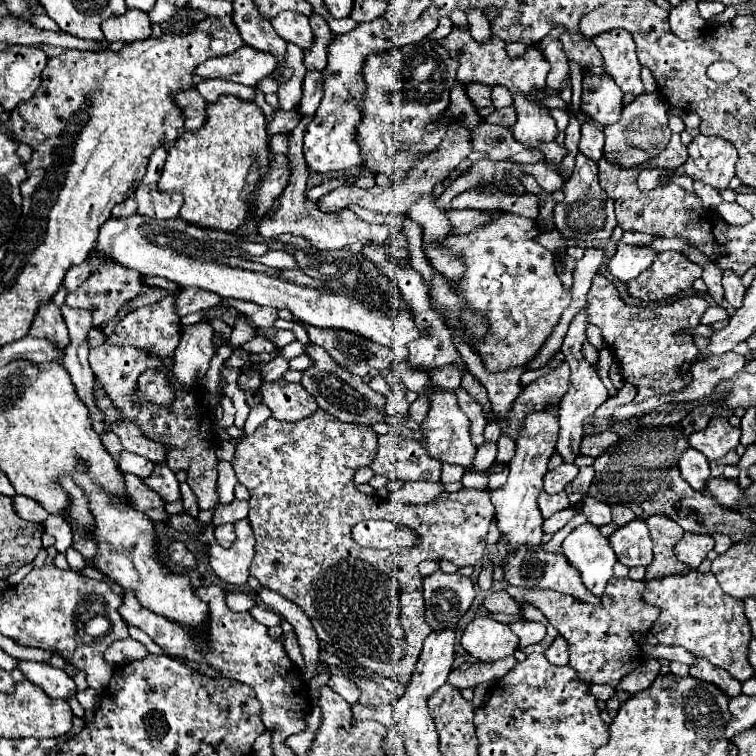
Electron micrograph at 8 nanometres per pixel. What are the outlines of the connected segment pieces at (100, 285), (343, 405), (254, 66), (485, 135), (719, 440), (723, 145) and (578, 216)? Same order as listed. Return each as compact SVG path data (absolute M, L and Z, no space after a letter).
M98 266L98 270L94 270L94 274L90 274L90 278L86 278L86 282L82 282L82 286L76 292L66 296L66 304L88 308L92 314L92 324L98 328L104 322L112 320L118 308L130 298L138 296L140 290L142 290L142 276L136 270L126 270L124 266Z
M308 342L304 346L304 354L312 360L312 366L302 372L300 384L314 396L316 404L322 410L330 412L334 418L338 418L342 422L358 422L358 424L366 424L366 426L384 420L386 398L382 394L374 392L360 376L348 374L346 368L338 366L330 358L330 354L326 354L326 350L322 350L322 346L318 348L314 342Z
M242 46L234 54L216 56L198 66L196 74L200 78L222 78L228 82L256 86L264 76L270 76L274 70L276 58L248 46Z
M484 120L472 130L470 142L472 142L472 150L486 152L488 160L510 160L524 150L524 146L514 140L508 128Z
M718 416L708 426L690 436L690 446L700 450L708 460L718 460L740 444L740 428L734 428L726 418Z
M698 134L692 140L692 144L688 146L688 154L690 154L690 158L680 168L676 168L676 174L686 174L692 180L700 180L704 184L710 184L716 190L728 188L728 182L734 178L734 164L738 160L738 152L728 140L718 138L718 136L702 136L702 134Z
M576 154L576 166L572 170L572 176L562 186L564 200L556 202L554 206L554 226L556 230L566 238L574 238L578 244L590 242L590 240L602 240L610 238L614 228L618 226L614 216L614 202L606 192L602 192L598 184L598 166L584 154Z

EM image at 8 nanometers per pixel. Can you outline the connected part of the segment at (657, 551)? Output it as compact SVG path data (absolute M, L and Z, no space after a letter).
M650 516L646 524L654 542L654 560L646 568L646 578L660 578L664 574L686 574L688 568L674 556L674 546L684 536L684 530L674 520L664 516Z

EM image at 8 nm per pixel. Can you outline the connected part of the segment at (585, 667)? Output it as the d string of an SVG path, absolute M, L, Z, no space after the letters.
M612 578L602 596L602 606L588 606L554 590L522 590L518 586L508 586L506 592L520 604L534 604L548 618L548 622L568 640L570 666L578 670L580 680L590 684L616 686L624 676L640 666L642 650L632 634L650 632L658 618L658 608L648 606L642 600L644 582L630 578Z

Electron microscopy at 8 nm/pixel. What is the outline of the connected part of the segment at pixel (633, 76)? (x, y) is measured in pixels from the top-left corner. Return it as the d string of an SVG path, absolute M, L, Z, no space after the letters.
M616 28L604 32L592 40L602 54L602 68L614 78L624 94L642 94L644 84L640 80L640 62L636 58L636 46L628 30Z

